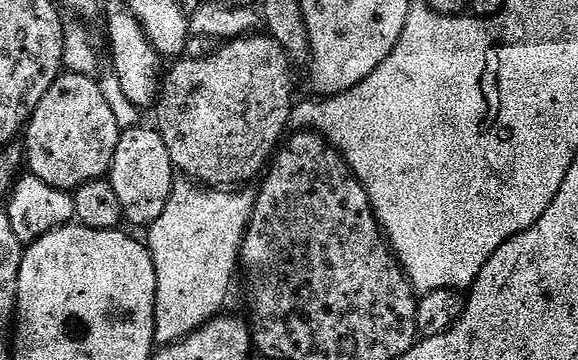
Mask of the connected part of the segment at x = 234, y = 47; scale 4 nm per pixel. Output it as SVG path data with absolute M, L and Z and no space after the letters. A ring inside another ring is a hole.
M256 33L224 42L203 59L183 57L176 63L179 64L171 72L162 76L157 106L153 111L157 130L169 149L176 172L183 174L184 171L188 180L208 189L235 189L250 184L247 182L268 166L289 131L293 63L287 50L277 45L270 35Z

